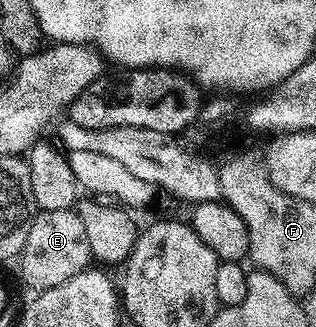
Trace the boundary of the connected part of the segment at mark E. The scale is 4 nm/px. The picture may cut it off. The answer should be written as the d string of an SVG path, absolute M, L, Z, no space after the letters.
M75 209L65 211L38 210L31 219L29 235L25 239L25 247L18 262L23 277L36 290L52 289L73 275L84 273L92 264L93 258L89 251L89 238L85 235L85 223L81 223Z

